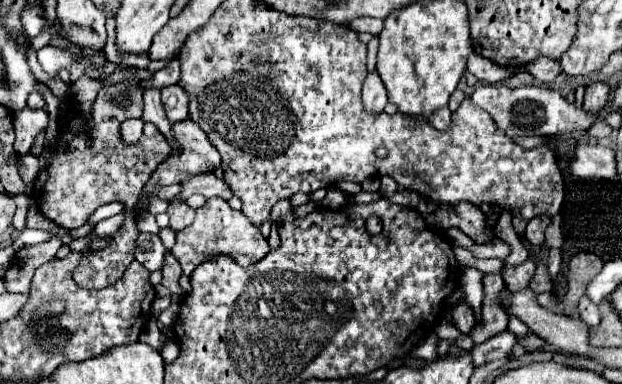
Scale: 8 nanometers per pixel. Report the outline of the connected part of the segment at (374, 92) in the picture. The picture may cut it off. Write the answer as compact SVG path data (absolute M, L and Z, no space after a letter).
M370 72L364 80L364 88L362 88L362 102L364 102L364 110L368 114L380 114L384 112L386 106L386 88L382 86L382 80L378 78L376 72Z

